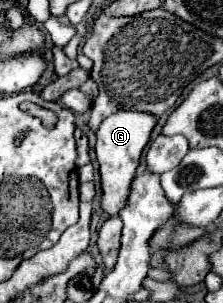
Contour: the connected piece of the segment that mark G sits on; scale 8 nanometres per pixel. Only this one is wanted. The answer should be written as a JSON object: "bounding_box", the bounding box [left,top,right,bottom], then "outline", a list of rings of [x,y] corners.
{"bounding_box":[96,112,156,216],"outline":[[[116,112],[112,116],[108,116],[98,132],[96,132],[96,160],[100,166],[100,184],[102,184],[102,212],[108,216],[118,216],[118,212],[126,206],[126,200],[130,196],[130,188],[132,188],[132,178],[136,174],[138,168],[138,160],[140,154],[144,150],[144,146],[150,140],[150,132],[156,124],[156,116],[146,114],[146,112]]]}

